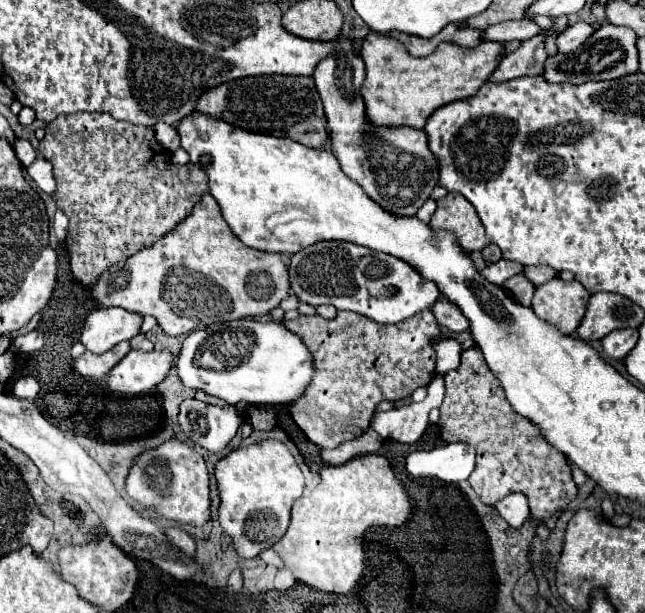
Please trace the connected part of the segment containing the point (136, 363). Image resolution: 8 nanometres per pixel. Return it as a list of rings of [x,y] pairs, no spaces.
[[[131,350],[105,378],[109,390],[123,392],[126,396],[143,396],[151,392],[153,386],[165,380],[169,370],[175,366],[175,356],[171,350]]]

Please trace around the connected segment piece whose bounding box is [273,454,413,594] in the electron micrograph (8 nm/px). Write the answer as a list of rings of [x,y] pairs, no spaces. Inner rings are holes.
[[[365,454],[365,456],[353,458],[341,466],[321,468],[319,476],[321,476],[321,480],[319,480],[317,488],[309,494],[303,494],[293,504],[289,530],[273,546],[273,550],[283,558],[285,566],[293,572],[293,576],[299,582],[313,586],[315,590],[321,590],[321,592],[357,594],[357,584],[367,568],[365,548],[363,548],[365,532],[371,528],[377,528],[377,526],[387,526],[387,528],[403,526],[409,520],[413,506],[409,502],[405,488],[401,486],[401,482],[393,474],[389,460],[385,456],[379,456],[379,454]]]

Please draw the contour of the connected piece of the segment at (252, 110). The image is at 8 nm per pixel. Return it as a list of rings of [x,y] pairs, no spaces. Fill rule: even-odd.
[[[271,74],[223,82],[203,94],[203,98],[199,98],[199,102],[195,104],[195,112],[197,110],[211,118],[221,118],[223,122],[229,122],[243,130],[291,138],[309,148],[323,148],[329,138],[323,102],[311,76]]]

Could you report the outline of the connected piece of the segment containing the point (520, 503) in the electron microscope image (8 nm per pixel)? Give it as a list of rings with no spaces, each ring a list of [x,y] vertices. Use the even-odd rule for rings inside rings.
[[[511,492],[507,494],[503,500],[499,500],[495,504],[495,508],[501,512],[501,516],[513,524],[513,526],[521,526],[527,518],[529,518],[529,506],[527,506],[527,498],[525,494],[519,492]]]

